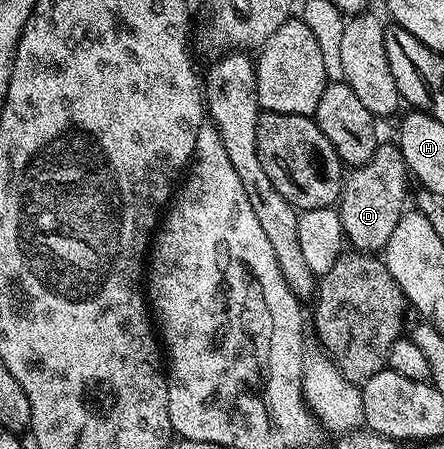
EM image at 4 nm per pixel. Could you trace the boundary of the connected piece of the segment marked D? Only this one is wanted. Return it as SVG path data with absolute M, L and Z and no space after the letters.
M392 144L392 146L377 145L372 159L365 166L355 167L345 177L344 189L340 191L338 209L347 245L353 251L380 252L384 250L387 241L390 240L391 232L397 227L399 218L406 211L404 201L408 198L408 182L410 183L408 165L405 164L399 145L396 144Z

